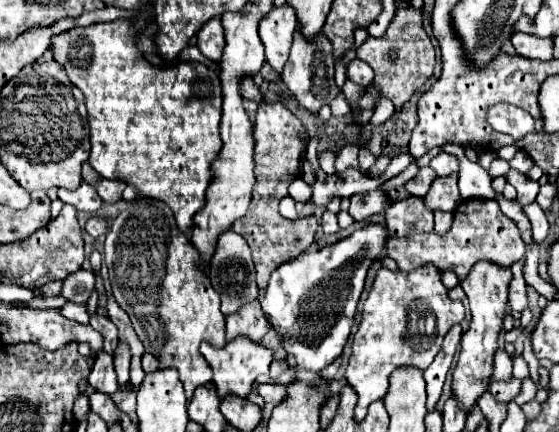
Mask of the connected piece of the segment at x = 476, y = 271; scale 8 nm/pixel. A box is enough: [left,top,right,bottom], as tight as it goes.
[453,261,513,411]

